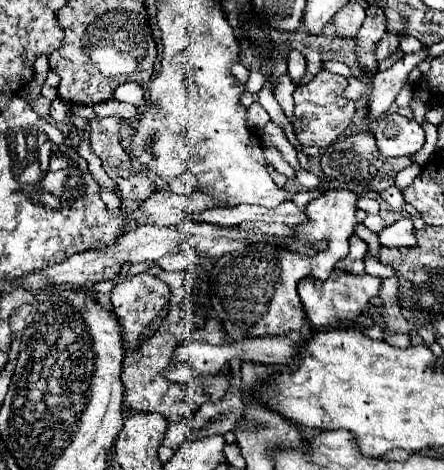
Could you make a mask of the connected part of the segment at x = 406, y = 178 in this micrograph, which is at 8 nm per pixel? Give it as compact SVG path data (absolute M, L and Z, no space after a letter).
M414 162L408 168L400 171L395 180L395 186L400 190L403 191L405 188L410 186L413 182L417 174L419 174L422 170L422 167L419 165L418 162Z

